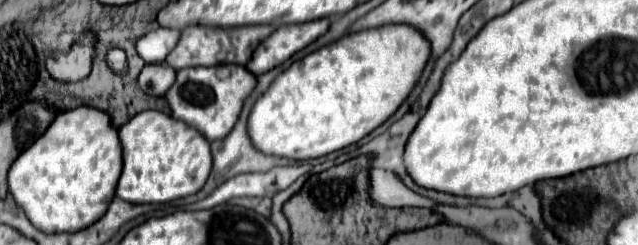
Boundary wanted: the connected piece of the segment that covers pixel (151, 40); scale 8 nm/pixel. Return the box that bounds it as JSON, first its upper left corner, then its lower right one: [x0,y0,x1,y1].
[137,27,179,63]

